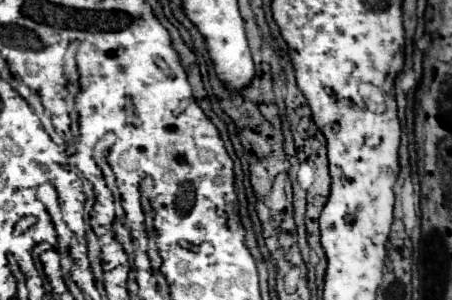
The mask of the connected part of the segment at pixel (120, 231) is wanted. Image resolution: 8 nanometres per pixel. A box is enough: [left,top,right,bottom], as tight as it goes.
[112,223,134,260]

